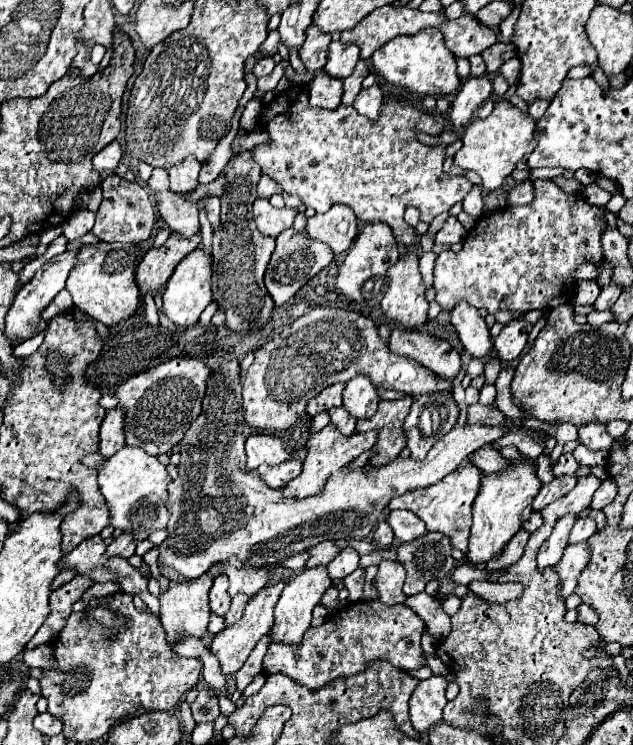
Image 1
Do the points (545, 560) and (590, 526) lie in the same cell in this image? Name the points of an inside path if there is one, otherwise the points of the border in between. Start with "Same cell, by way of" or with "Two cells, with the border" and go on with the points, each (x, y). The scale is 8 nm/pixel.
Two cells, with the border (569, 544), (568, 537), (578, 517)

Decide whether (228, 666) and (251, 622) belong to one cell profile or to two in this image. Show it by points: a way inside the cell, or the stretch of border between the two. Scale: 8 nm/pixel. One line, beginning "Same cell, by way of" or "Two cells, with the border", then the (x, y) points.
Same cell, by way of (235, 644)

